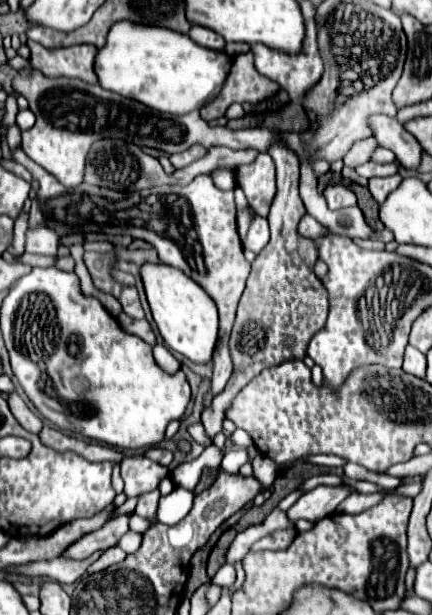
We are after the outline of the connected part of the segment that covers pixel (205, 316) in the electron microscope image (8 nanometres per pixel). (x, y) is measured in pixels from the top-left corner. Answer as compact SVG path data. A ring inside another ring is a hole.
M143 263L141 279L153 319L167 347L195 363L211 361L217 343L217 307L213 299L203 291L203 287L179 269L163 263Z

